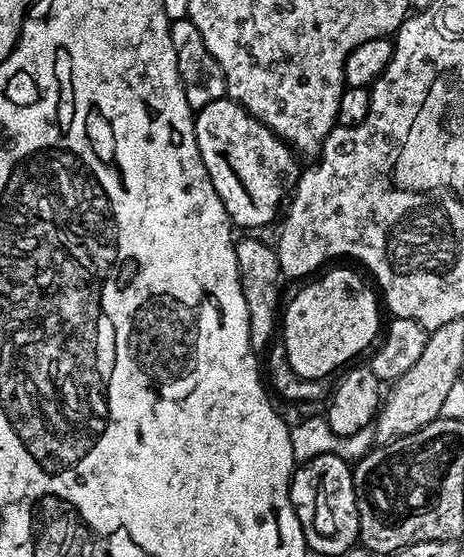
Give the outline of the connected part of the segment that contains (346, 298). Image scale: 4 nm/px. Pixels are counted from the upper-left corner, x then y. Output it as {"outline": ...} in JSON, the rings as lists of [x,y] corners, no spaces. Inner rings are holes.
{"outline":[[[328,270],[322,278],[306,281],[306,286],[283,310],[283,325],[279,330],[280,337],[281,334],[285,337],[283,353],[288,369],[301,378],[328,379],[332,370],[340,371],[354,361],[352,358],[356,354],[363,353],[373,341],[378,341],[382,311],[374,287],[353,270]]]}

